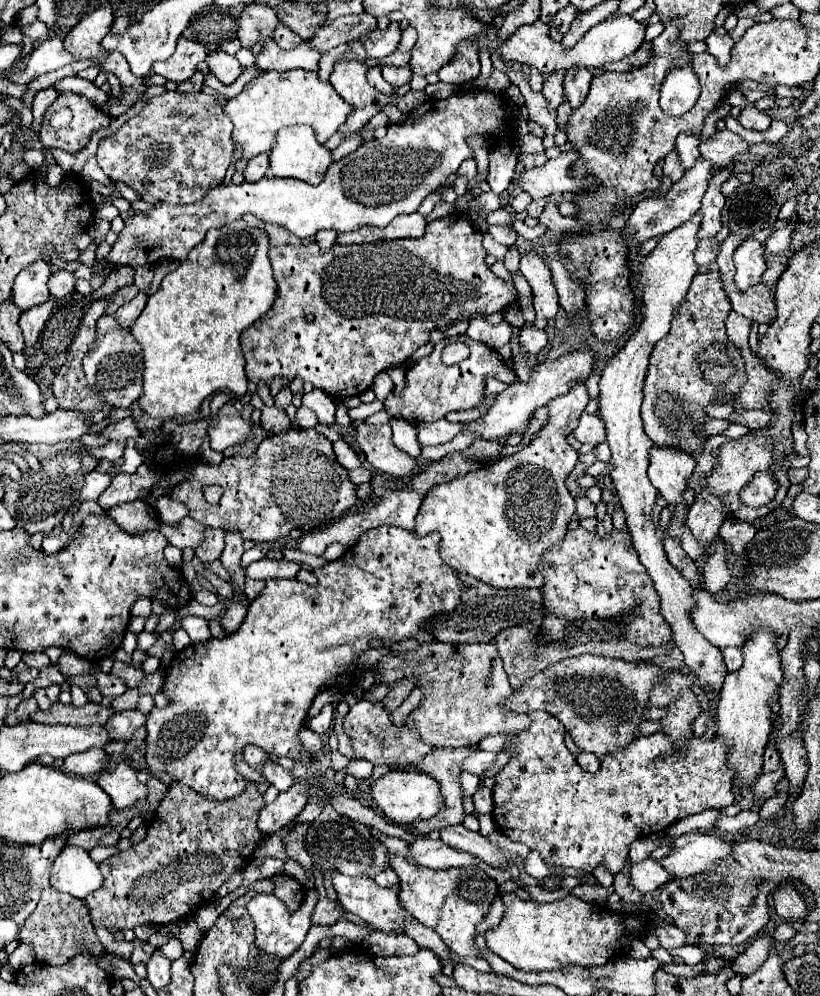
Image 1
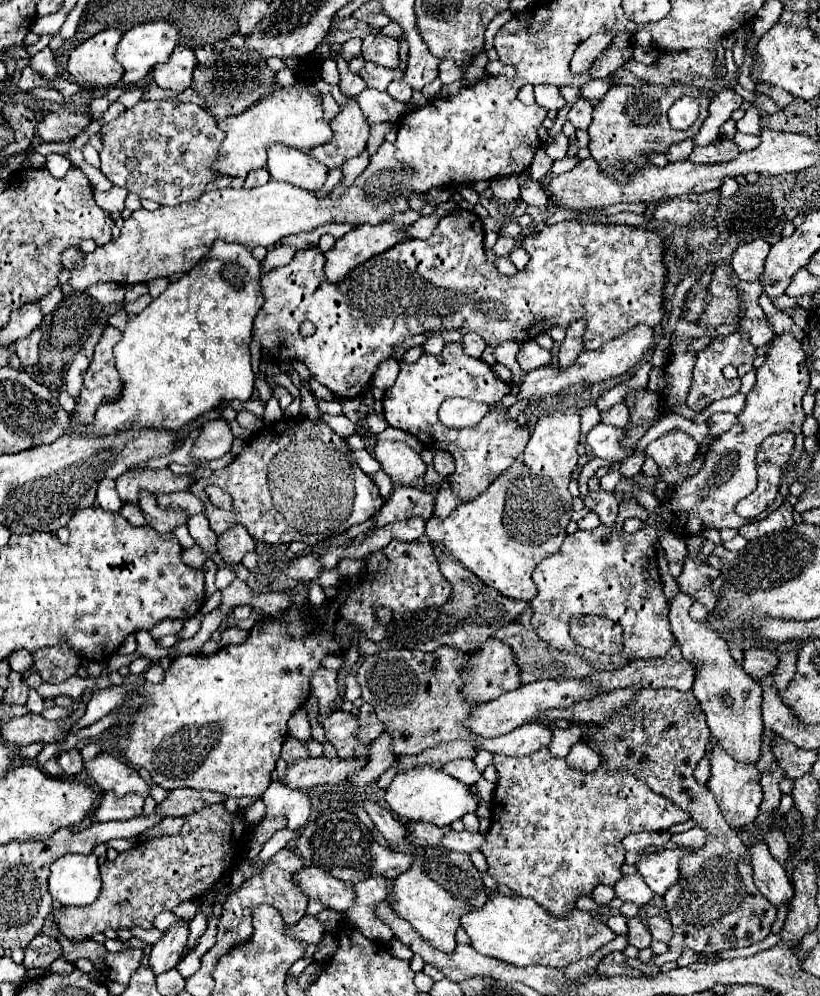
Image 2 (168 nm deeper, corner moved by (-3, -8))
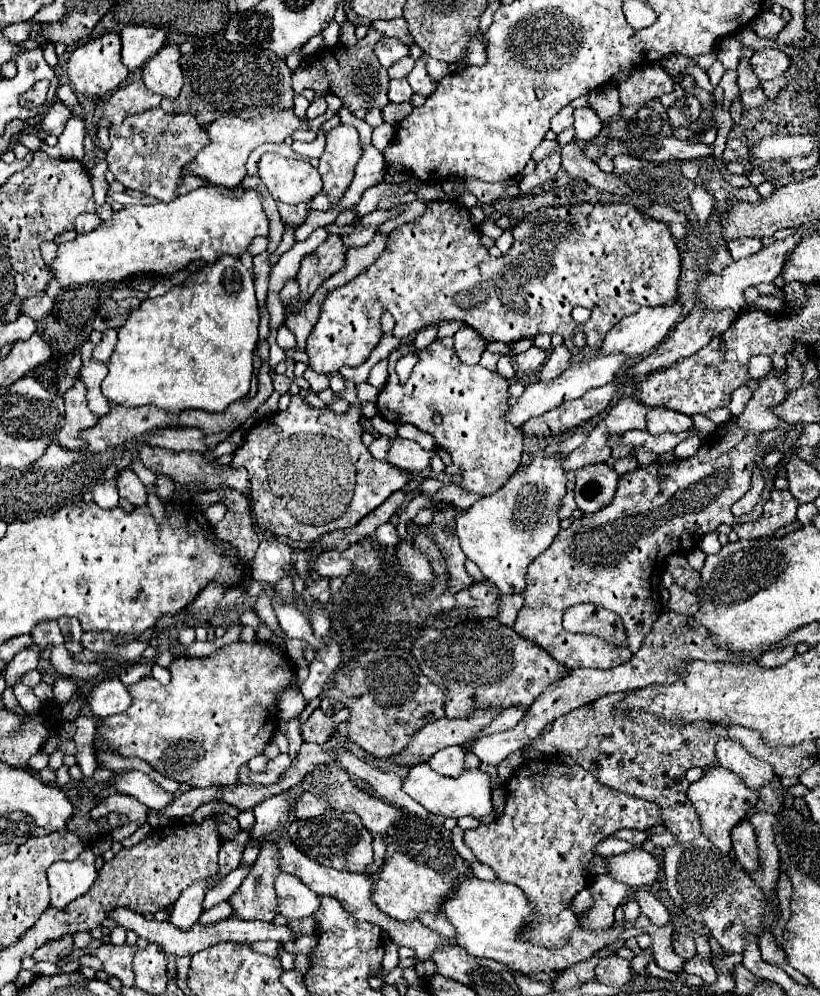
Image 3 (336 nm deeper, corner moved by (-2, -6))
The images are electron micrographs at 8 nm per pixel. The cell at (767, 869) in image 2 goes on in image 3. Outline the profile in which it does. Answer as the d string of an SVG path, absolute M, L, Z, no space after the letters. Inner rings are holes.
M740 822L732 830L732 848L736 850L736 856L746 872L756 872L758 870L758 844L756 844L756 834L754 828L748 826L750 822Z

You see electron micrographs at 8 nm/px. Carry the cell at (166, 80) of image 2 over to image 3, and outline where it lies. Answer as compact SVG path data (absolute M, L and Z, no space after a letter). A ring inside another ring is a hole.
M168 44L156 56L152 56L142 68L142 80L152 92L178 98L184 84L184 74L180 68L180 46Z

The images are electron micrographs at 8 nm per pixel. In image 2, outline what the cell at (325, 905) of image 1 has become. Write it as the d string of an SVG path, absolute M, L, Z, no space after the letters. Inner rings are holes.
M305 916L297 924L287 926L285 934L291 936L293 940L299 940L305 944L317 944L323 936L323 924L319 924L315 916Z

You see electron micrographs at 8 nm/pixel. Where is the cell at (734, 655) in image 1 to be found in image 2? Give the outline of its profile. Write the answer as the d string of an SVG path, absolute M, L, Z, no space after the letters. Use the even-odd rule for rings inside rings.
M753 648L753 650L745 652L743 668L749 676L763 678L763 676L771 674L777 664L779 664L779 658L775 652L767 650L767 648Z

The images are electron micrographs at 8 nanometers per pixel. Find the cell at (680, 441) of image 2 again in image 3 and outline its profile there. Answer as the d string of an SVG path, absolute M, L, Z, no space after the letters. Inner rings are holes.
M654 408L648 414L648 432L652 436L660 436L660 434L680 434L680 432L688 432L694 430L692 426L692 418L684 416L680 412L674 410L666 410L666 408Z

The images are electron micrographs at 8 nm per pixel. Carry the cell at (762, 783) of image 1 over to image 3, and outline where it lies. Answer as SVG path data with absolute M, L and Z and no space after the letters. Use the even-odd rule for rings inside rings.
M664 832L664 834L652 834L648 840L654 842L656 846L662 846L662 848L668 848L668 846L676 844L676 836L668 834L668 832Z

